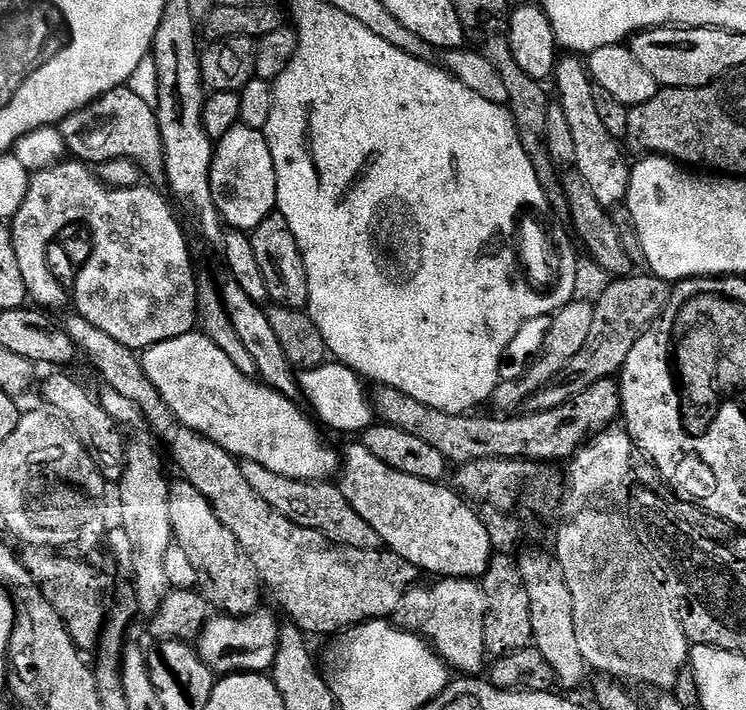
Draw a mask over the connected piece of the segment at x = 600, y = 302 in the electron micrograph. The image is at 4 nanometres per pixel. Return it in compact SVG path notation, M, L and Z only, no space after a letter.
M633 274L623 278L613 279L612 284L604 288L604 293L594 300L596 313L594 326L590 326L590 338L586 338L586 346L574 354L570 366L560 371L560 375L546 386L542 386L526 402L527 411L545 412L554 410L566 402L574 400L590 386L600 380L615 377L623 368L630 350L634 350L634 342L642 338L648 329L660 319L668 299L672 297L669 281L660 280L651 274Z

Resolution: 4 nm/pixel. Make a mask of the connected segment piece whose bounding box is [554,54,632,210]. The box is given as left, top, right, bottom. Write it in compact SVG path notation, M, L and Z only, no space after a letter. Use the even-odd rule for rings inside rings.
M576 54L565 55L557 63L555 84L556 92L560 95L557 96L558 102L566 114L566 120L570 122L570 131L574 137L575 171L580 172L582 178L586 178L586 186L590 186L594 198L598 198L603 208L615 210L621 207L628 199L628 187L632 177L630 160L624 157L625 149L621 141L606 130L605 123L601 121L597 108L594 107L592 77L585 61Z

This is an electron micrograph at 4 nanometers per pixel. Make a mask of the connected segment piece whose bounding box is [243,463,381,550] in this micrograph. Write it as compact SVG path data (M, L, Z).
M245 463L243 465L246 474L246 482L254 486L254 490L276 512L280 512L286 518L290 518L298 526L309 528L315 532L321 532L323 536L333 540L335 544L354 546L358 550L379 549L381 547L378 534L374 532L374 526L346 502L339 486L332 482L318 480L295 480L286 478L282 474L274 474L266 470L266 466Z

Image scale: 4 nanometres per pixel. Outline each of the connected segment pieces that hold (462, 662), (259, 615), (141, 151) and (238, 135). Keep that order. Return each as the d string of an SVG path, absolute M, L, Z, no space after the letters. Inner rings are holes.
M475 580L439 581L440 585L432 588L434 606L430 609L430 618L426 618L422 635L433 650L442 657L453 673L463 674L468 678L476 678L485 671L484 655L490 650L486 646L484 633L484 615L486 614L486 598L483 587Z
M259 608L244 617L216 614L200 631L194 647L202 662L206 662L206 666L210 666L214 673L220 674L227 670L233 675L244 672L264 674L271 671L274 658L277 657L281 627L275 614L266 608Z
M126 86L102 94L93 104L87 104L61 120L58 127L65 149L77 161L95 166L107 160L126 158L140 165L147 175L149 172L159 177L164 171L164 147L156 109L142 102L142 98L138 98L138 94Z
M239 123L218 141L212 154L210 190L214 194L214 206L220 211L221 221L228 228L237 228L240 232L251 233L267 216L277 211L278 182L274 158L261 129L248 128Z

